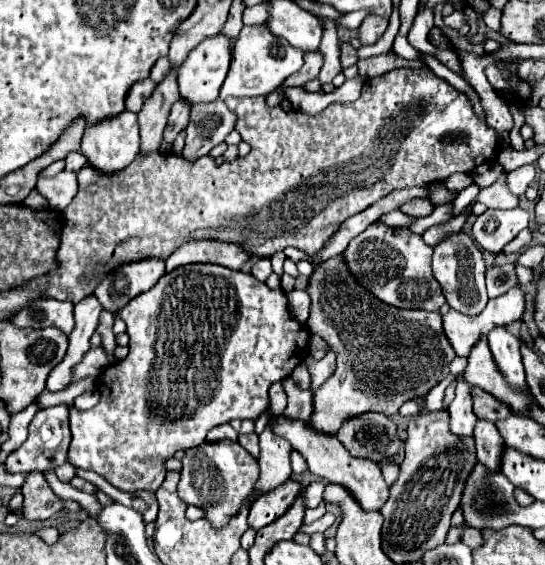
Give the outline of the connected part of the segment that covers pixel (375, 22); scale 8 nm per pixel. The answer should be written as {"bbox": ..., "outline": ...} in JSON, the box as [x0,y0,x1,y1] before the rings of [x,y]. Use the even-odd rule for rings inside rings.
{"bbox":[358,16,388,46],"outline":[[[366,16],[358,28],[358,40],[362,46],[374,44],[386,30],[388,20],[382,20],[382,16]]]}

